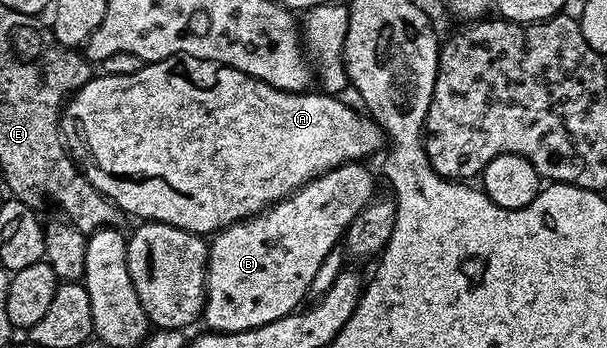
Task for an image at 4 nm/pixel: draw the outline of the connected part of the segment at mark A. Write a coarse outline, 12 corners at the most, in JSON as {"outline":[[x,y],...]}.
{"outline":[[182,54],[61,129],[126,215],[212,236],[382,149],[324,92]]}

